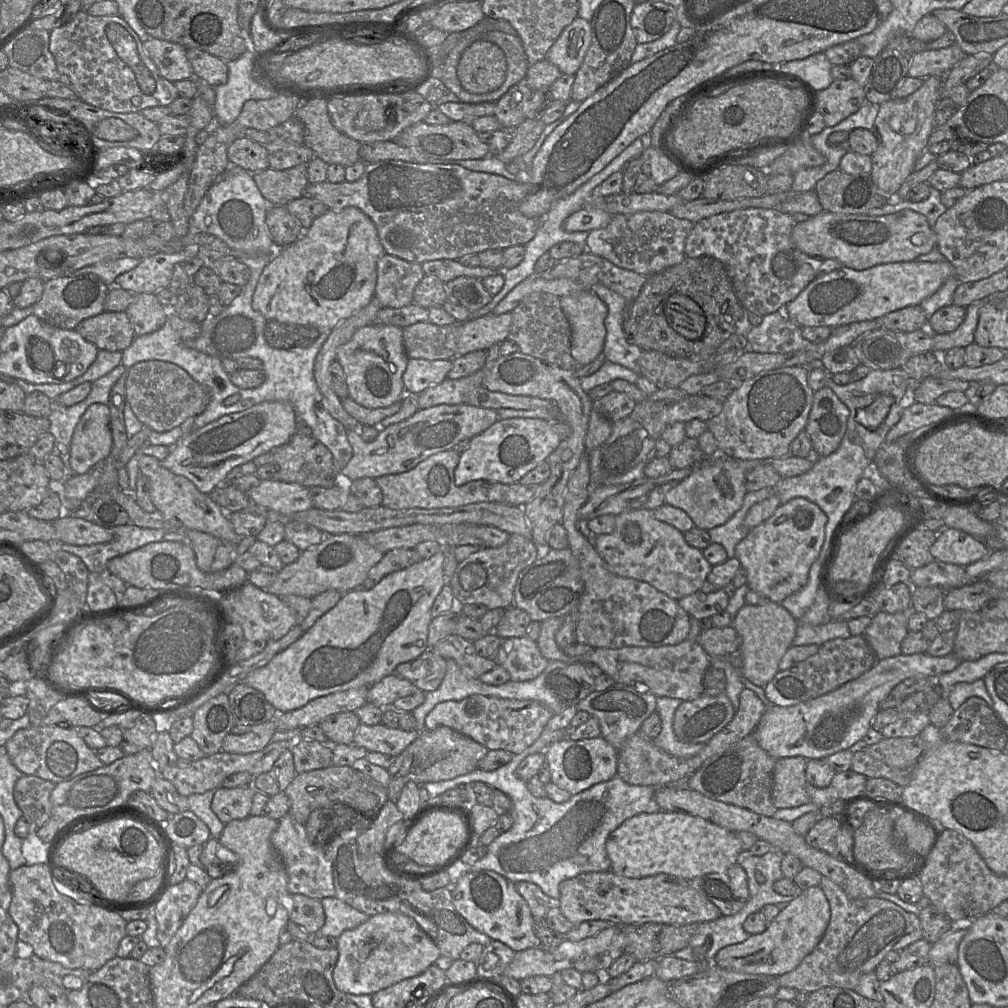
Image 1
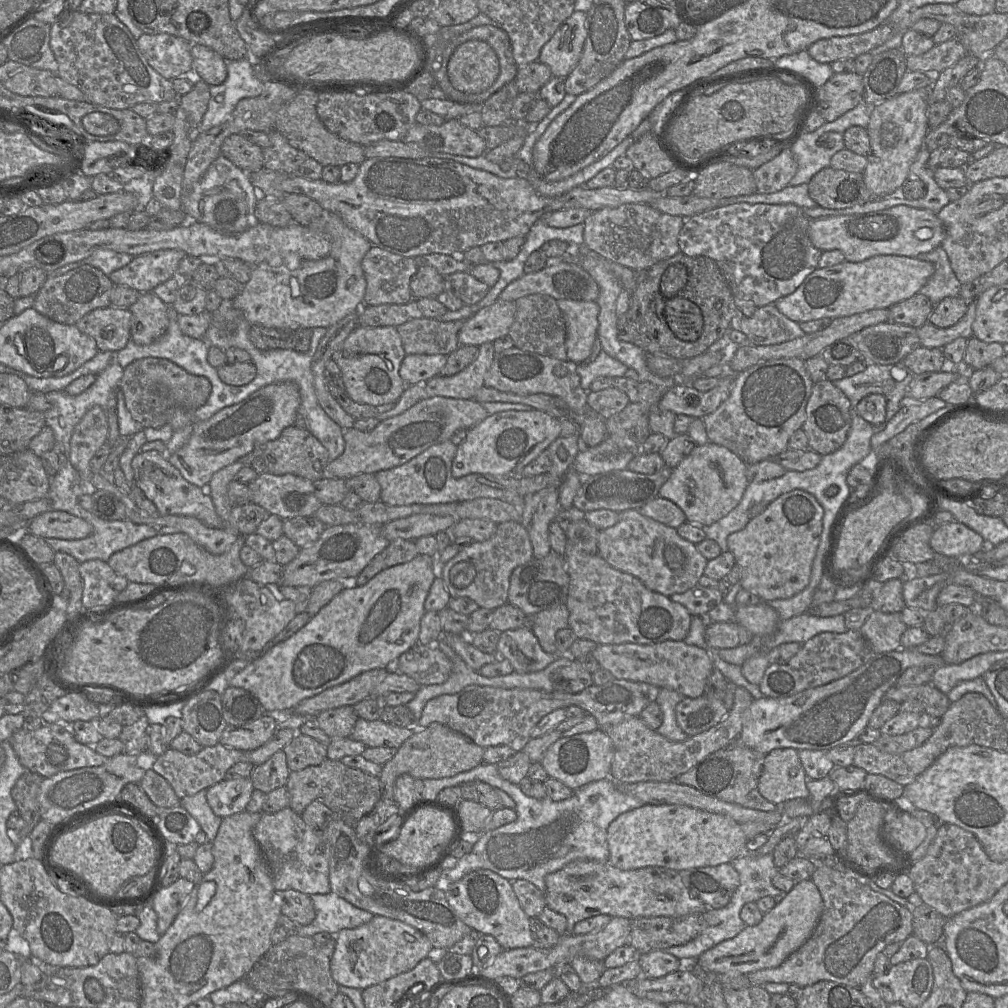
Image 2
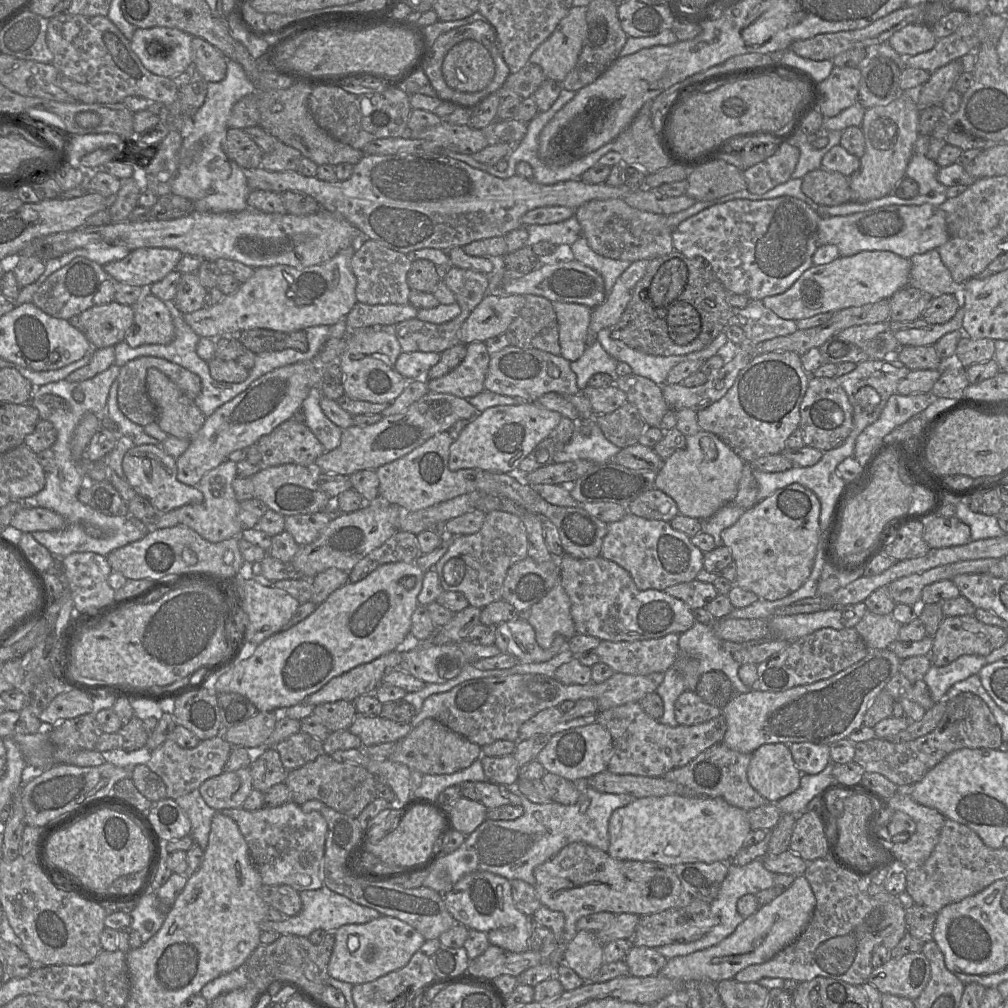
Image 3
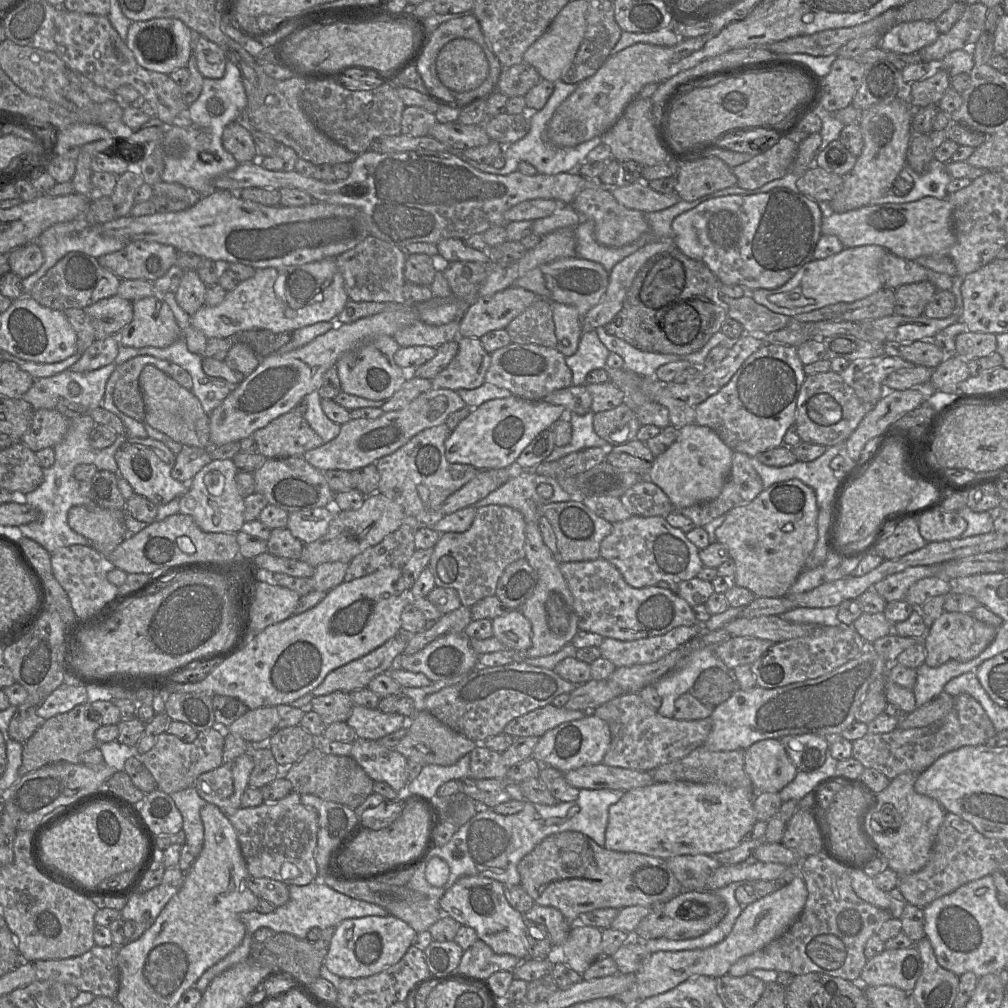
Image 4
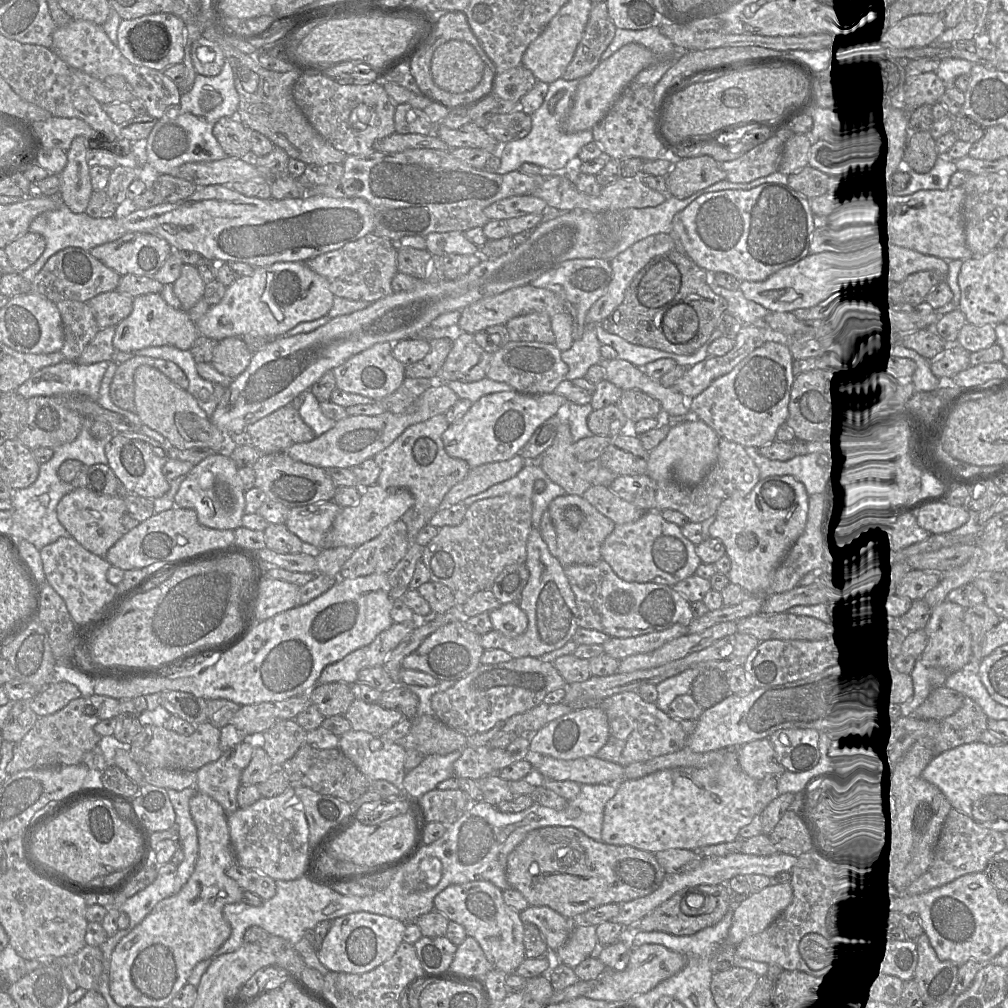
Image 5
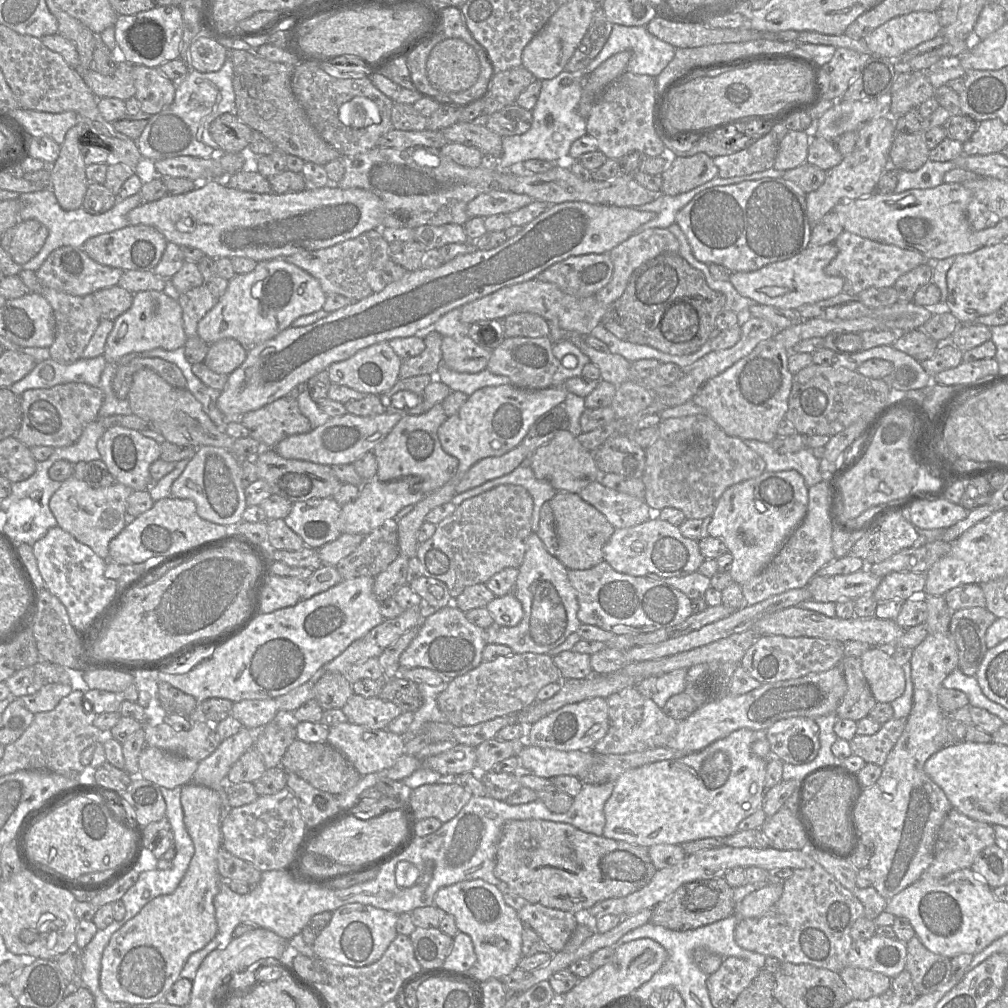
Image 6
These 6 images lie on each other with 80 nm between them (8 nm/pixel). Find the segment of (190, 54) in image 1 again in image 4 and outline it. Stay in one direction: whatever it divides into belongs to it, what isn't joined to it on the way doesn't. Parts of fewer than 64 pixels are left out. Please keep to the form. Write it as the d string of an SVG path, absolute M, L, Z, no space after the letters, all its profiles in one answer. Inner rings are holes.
M192 31L191 51L195 53L197 68L204 78L224 76L227 58L217 44Z

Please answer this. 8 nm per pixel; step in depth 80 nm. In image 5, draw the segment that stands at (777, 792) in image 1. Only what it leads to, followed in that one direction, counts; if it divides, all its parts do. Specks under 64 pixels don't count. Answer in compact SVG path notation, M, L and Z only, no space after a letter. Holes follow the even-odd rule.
M768 737L746 743L736 750L742 770L757 781L767 775L780 776L786 770Z

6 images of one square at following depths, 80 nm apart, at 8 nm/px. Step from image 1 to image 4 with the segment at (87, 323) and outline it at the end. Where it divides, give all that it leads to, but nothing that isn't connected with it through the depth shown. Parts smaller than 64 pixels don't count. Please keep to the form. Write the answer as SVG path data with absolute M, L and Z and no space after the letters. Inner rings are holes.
M117 294L84 308L95 330L95 340L118 336L133 319L133 302Z

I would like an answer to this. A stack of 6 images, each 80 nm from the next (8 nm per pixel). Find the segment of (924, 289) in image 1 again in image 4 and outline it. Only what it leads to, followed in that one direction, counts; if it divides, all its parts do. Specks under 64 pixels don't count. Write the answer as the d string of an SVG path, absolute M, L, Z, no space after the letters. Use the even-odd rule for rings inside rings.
M878 245L844 248L827 258L813 259L806 263L779 288L756 289L748 294L772 312L789 317L839 302L852 303L884 287L881 261L888 252L890 251Z

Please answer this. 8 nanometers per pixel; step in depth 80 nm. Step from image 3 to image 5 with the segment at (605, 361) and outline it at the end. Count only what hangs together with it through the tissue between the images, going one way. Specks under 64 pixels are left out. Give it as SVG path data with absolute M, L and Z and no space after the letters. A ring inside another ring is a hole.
M586 325L581 339L574 341L570 349L561 352L562 361L568 365L568 380L583 378L592 365L599 364L602 343L598 340L596 325Z

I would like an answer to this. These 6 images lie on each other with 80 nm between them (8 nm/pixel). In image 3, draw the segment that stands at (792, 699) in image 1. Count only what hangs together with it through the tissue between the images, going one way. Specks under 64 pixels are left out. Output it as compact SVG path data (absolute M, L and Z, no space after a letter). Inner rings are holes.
M822 628L792 642L777 655L757 665L756 688L767 692L782 692L795 686L830 678L857 663L867 654L868 647L855 628Z

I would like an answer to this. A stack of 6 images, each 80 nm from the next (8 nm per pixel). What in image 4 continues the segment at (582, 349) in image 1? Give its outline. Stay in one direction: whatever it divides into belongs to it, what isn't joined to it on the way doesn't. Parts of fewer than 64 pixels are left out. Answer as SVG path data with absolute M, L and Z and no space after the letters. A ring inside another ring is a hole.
M552 303L553 321L557 338L556 349L565 357L577 352L583 334L581 317L575 306L563 303Z

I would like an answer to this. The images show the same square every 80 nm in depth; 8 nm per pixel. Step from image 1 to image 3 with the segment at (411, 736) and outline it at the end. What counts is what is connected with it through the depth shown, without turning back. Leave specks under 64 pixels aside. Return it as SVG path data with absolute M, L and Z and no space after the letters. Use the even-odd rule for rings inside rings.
M356 713L349 731L362 741L363 747L387 742L398 742L412 729L410 723L399 723L381 716Z

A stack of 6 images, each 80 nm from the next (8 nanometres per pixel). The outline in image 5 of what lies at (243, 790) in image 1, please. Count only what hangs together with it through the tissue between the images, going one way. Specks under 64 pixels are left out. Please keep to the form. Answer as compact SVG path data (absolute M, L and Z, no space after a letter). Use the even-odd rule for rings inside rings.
M246 742L222 753L219 759L203 765L196 771L195 788L216 800L226 816L239 807L237 792L241 785L241 774L249 764L253 747Z

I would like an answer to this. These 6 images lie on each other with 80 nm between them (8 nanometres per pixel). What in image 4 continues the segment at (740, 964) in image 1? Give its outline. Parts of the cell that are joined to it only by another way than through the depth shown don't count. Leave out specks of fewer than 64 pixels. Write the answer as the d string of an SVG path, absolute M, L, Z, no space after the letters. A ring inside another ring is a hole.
M796 874L789 884L743 907L732 931L722 942L700 950L651 953L635 973L636 982L634 986L615 996L615 999L626 1005L635 1004L640 1000L671 990L695 975L713 978L727 975L730 967L741 957L764 948L784 934L802 913L807 895L805 881L799 874Z

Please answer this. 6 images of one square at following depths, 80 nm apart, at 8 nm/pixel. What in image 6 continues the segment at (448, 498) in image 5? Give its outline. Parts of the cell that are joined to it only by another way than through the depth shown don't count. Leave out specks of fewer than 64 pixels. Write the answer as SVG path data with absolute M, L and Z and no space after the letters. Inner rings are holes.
M520 444L502 456L484 458L467 471L455 492L459 494L487 481L507 475L522 465L528 457L529 450Z

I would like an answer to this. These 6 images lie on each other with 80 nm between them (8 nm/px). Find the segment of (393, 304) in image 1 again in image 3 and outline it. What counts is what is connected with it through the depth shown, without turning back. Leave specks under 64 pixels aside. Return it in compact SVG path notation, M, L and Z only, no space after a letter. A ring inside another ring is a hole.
M363 238L353 247L355 252L351 259L351 268L357 280L357 301L369 305L409 303L411 289L407 282L407 274L412 261L407 255L372 239Z

